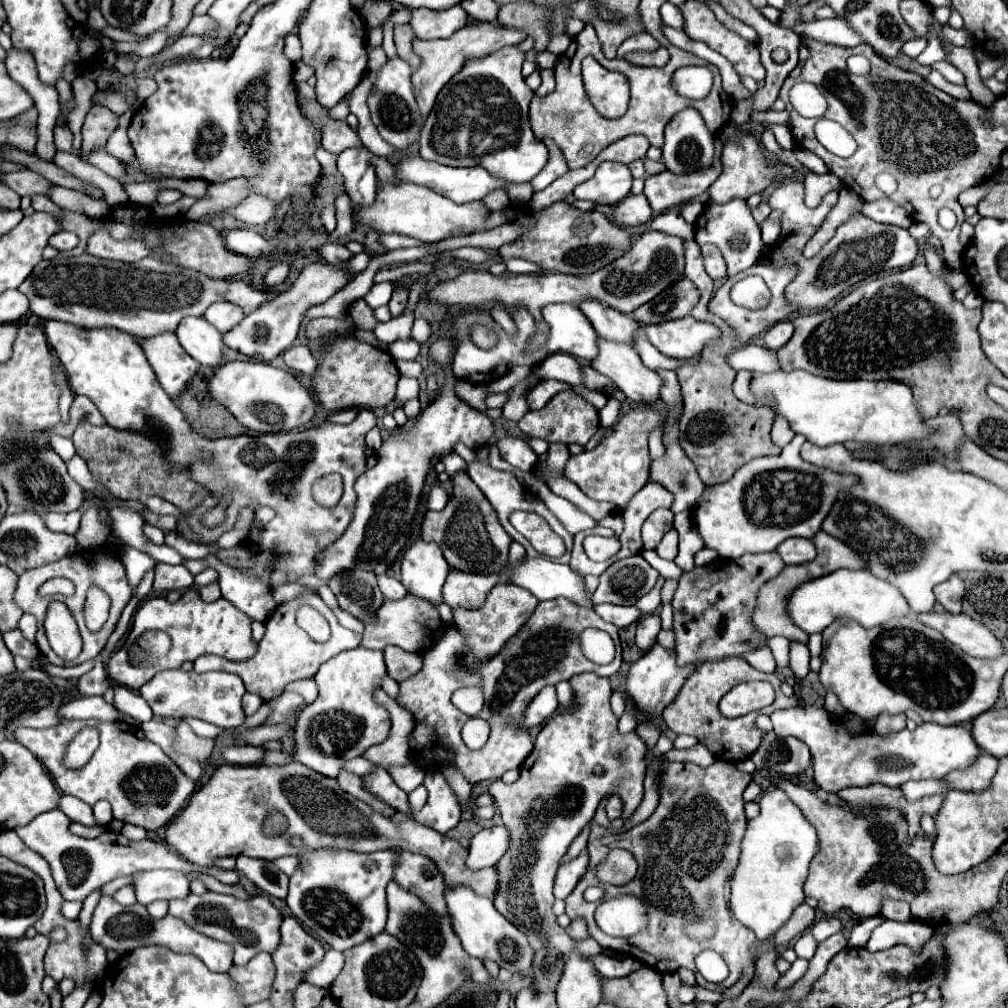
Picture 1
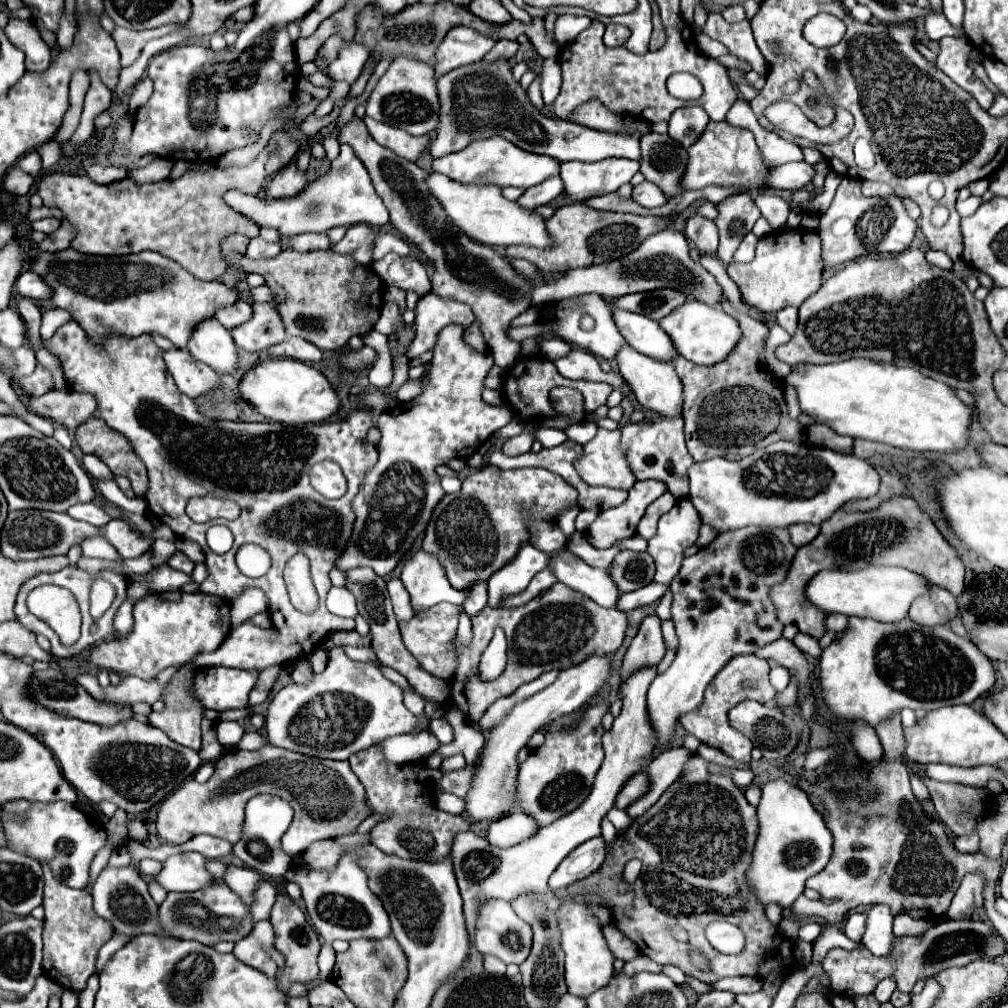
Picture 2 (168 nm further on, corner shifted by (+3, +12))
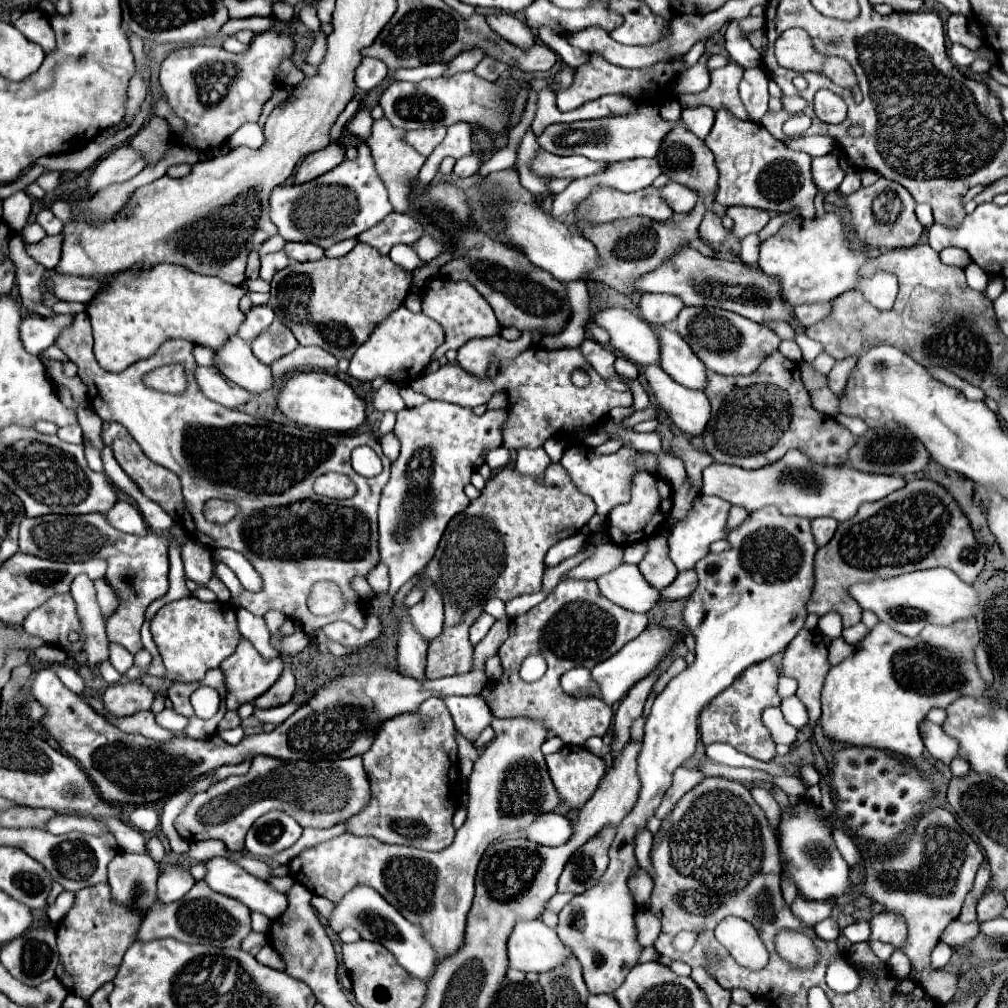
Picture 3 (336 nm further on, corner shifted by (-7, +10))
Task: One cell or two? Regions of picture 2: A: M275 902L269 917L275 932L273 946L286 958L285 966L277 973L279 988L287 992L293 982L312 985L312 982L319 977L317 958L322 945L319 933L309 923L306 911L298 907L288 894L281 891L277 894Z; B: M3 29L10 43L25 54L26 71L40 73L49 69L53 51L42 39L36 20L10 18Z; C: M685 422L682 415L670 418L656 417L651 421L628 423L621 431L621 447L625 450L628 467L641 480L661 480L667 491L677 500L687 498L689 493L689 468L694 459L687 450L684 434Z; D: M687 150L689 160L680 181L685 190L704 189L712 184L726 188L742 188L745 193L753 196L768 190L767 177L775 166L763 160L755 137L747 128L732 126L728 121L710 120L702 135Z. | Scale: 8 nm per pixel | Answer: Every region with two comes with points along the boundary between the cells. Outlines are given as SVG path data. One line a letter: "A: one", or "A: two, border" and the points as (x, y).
A: one
B: one
C: one
D: one

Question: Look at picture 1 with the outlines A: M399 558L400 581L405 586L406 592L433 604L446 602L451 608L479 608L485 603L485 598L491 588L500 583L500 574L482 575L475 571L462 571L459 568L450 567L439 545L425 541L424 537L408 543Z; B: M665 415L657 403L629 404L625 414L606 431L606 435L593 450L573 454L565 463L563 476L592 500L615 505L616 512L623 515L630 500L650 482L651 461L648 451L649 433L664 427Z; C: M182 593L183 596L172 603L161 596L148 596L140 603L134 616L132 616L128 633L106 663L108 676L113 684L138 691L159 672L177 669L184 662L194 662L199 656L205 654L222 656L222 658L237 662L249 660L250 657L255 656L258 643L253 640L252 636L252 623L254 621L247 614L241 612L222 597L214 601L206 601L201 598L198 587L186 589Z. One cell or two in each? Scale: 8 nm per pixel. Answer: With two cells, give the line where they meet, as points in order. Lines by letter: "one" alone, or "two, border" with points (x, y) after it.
A: two, border (450, 567), (447, 570), (441, 589), (442, 601)
B: one
C: one

